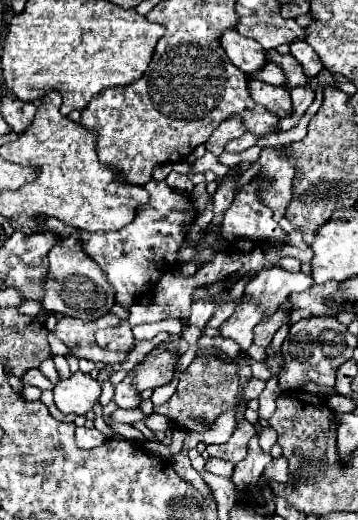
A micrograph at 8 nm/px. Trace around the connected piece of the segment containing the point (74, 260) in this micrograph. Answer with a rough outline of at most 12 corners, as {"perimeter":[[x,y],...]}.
{"perimeter":[[48,219],[62,245],[50,251],[44,309],[96,321],[114,287],[72,237]]}

